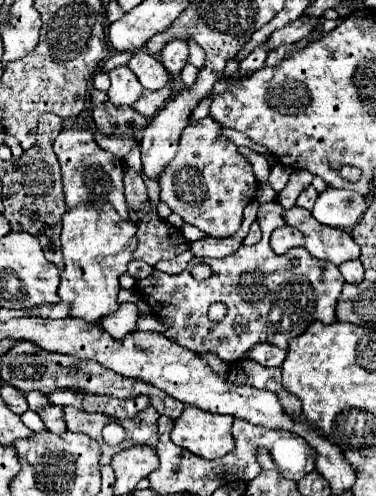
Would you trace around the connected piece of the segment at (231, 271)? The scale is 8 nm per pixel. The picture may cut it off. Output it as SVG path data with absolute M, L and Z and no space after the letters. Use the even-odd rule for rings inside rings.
M276 201L260 204L257 222L262 229L262 238L258 244L242 246L234 254L220 260L194 258L188 268L196 262L212 266L212 276L208 280L194 280L190 270L176 276L154 270L144 280L136 280L134 286L142 300L166 326L166 338L196 354L212 352L224 362L234 362L258 342L288 348L288 340L300 336L314 320L324 324L332 324L336 320L334 310L344 286L338 266L326 260L316 260L306 248L294 248L284 256L276 256L272 252L268 240L274 228L284 226L282 212L284 208ZM294 260L298 260L298 266ZM212 302L222 302L228 308L226 318L218 324L208 320L208 306Z

